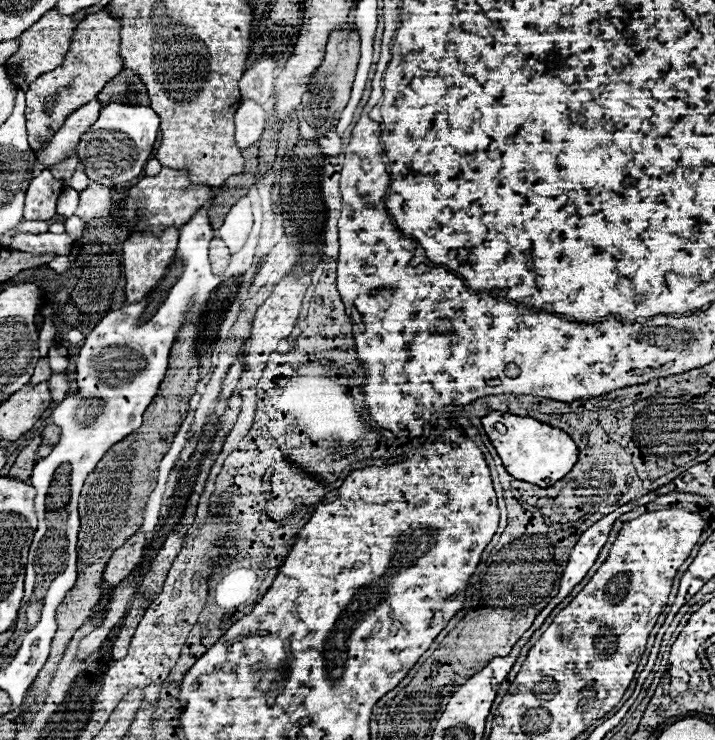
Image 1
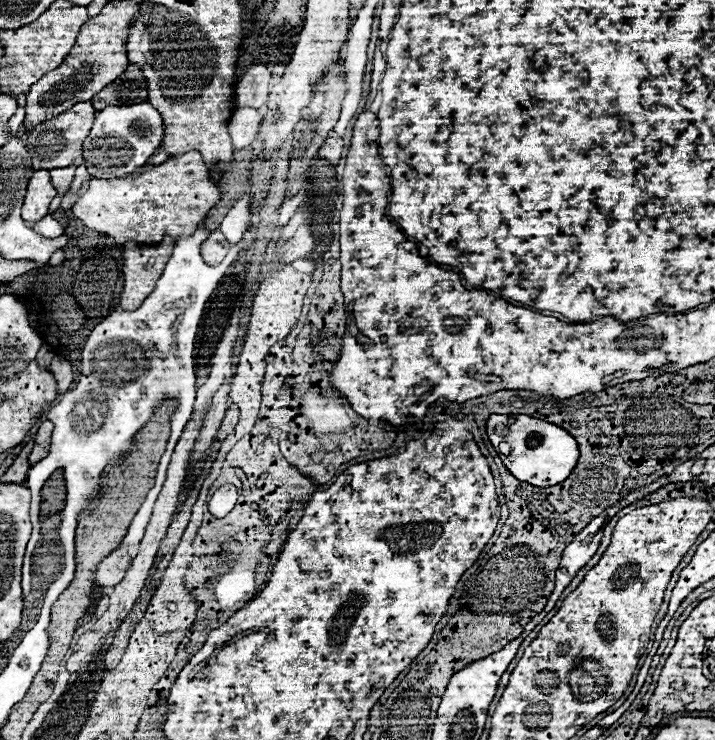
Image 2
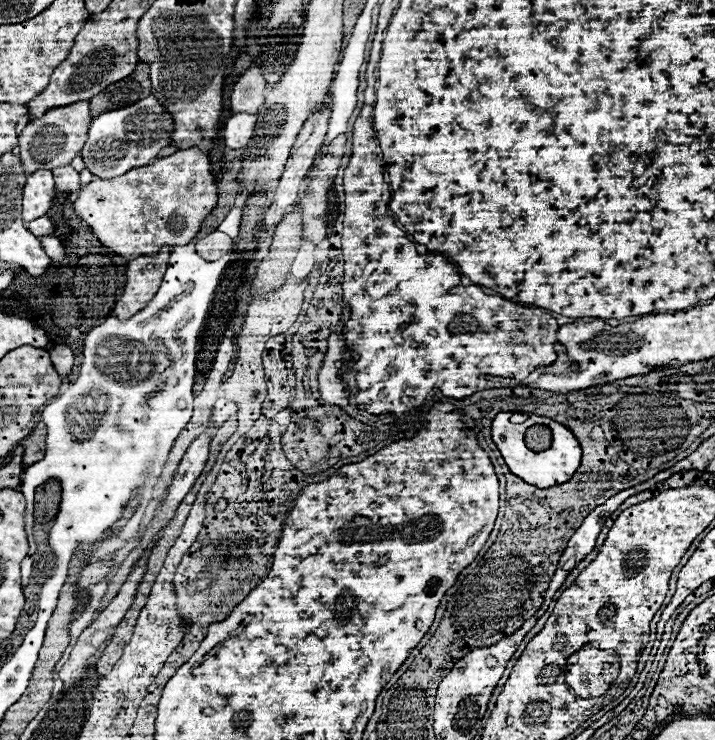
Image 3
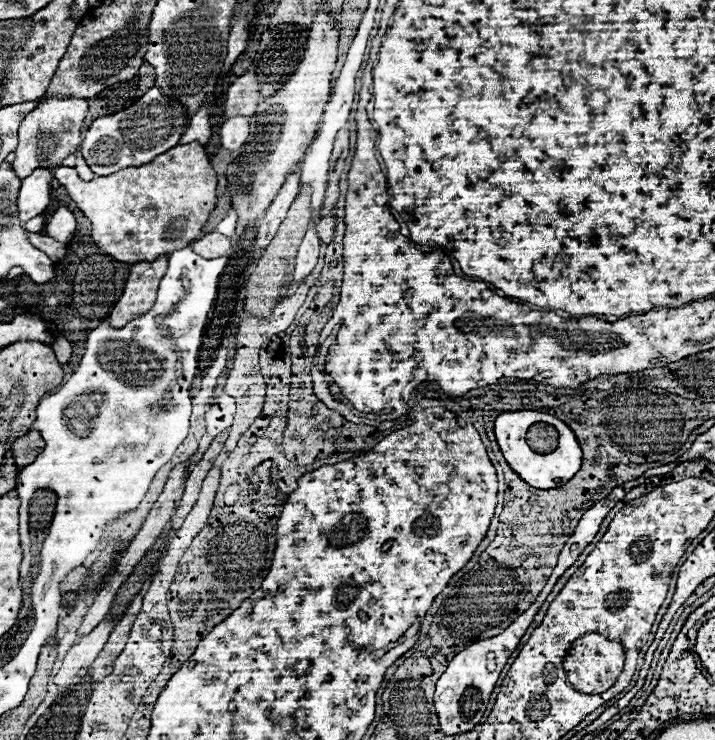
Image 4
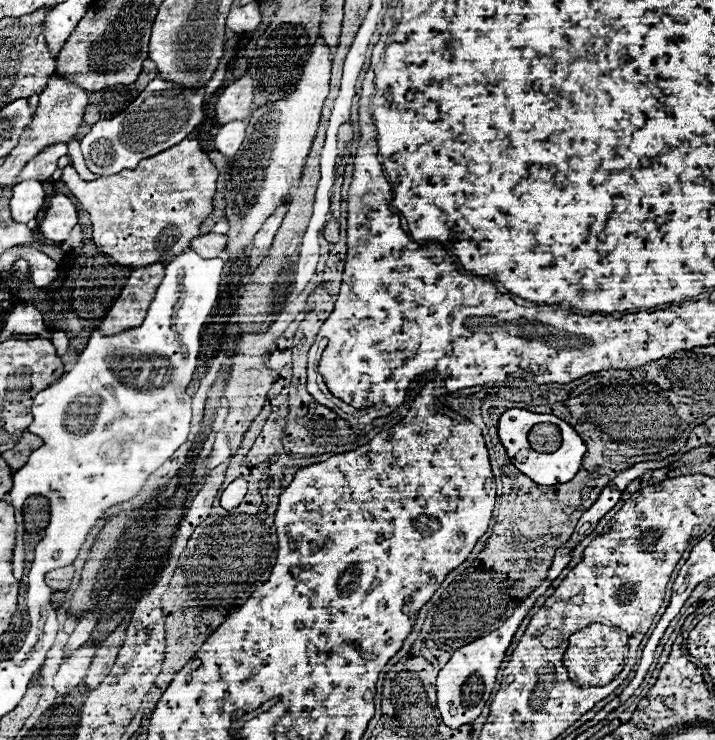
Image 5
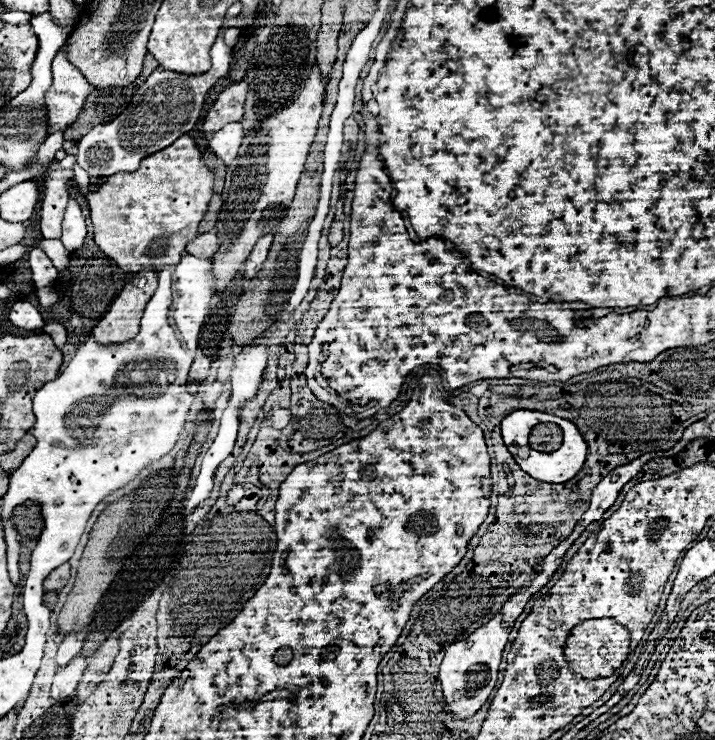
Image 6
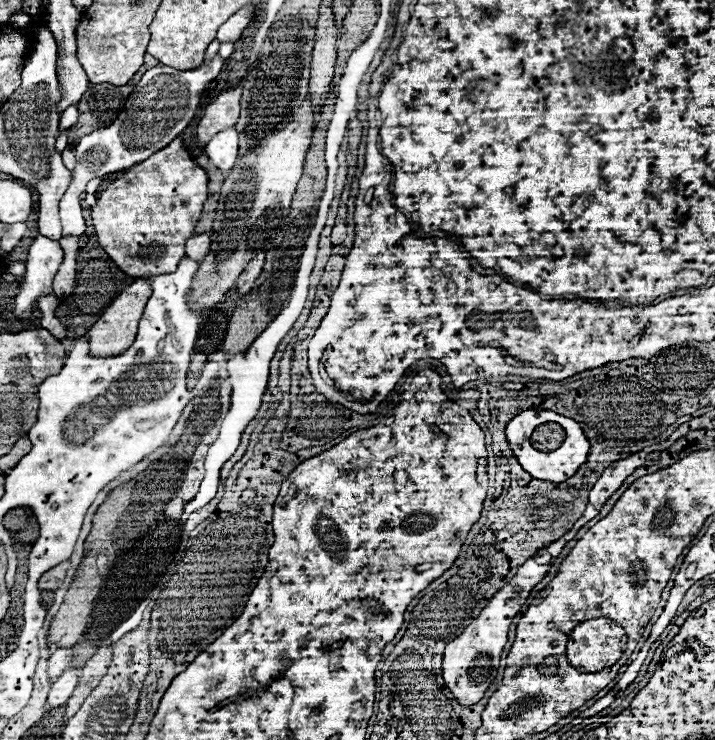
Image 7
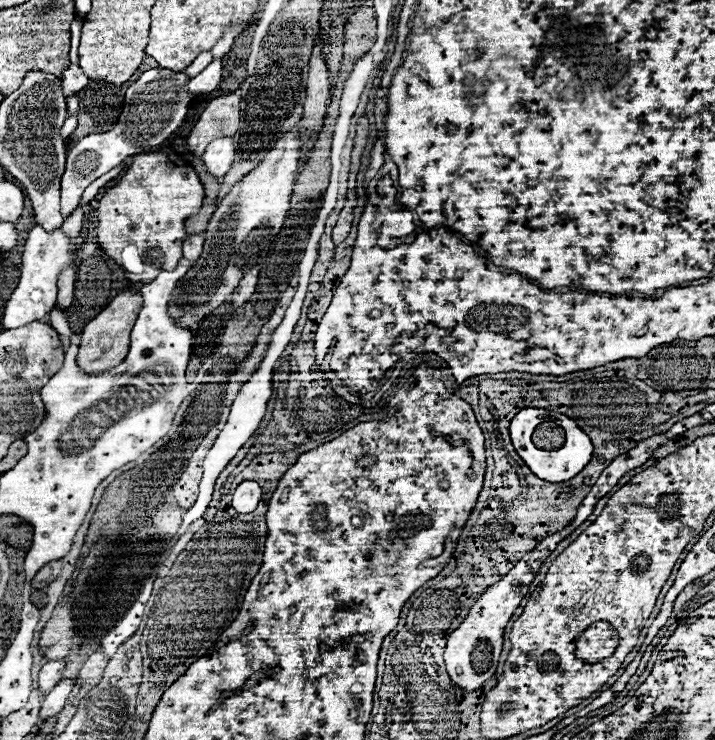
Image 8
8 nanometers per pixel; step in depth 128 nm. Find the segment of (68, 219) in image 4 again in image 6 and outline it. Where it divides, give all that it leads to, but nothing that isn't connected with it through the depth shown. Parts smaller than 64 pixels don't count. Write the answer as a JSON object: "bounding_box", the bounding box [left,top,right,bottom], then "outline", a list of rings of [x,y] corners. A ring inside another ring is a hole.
{"bounding_box":[40,160,74,238],"outline":[[[52,160],[44,172],[44,200],[40,210],[40,230],[44,238],[60,238],[60,224],[68,204],[68,186],[74,178],[72,170],[60,168],[60,162]]]}

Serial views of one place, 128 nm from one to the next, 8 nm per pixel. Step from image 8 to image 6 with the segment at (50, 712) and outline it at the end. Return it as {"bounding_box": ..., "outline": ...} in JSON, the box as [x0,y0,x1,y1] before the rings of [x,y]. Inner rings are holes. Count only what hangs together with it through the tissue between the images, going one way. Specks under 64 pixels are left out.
{"bounding_box":[52,656,86,700],"outline":[[[76,656],[66,668],[60,668],[54,676],[54,682],[52,682],[52,698],[54,700],[66,700],[74,694],[82,674],[86,670],[86,658],[84,656]]]}

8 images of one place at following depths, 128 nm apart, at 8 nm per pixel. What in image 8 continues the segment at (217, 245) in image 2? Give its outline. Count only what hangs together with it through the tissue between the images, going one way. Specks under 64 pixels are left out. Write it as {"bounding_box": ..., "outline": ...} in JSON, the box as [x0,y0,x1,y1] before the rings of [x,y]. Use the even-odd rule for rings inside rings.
{"bounding_box":[182,234,204,260],"outline":[[[200,234],[196,236],[190,236],[184,240],[184,246],[182,246],[182,254],[186,260],[196,260],[200,254],[202,254],[202,244],[204,244],[204,238]]]}

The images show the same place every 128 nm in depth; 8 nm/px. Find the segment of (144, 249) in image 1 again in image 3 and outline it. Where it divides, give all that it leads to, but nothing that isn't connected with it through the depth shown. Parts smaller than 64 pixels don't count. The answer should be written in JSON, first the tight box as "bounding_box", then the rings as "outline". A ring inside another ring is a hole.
{"bounding_box":[114,246,170,320],"outline":[[[164,246],[156,256],[138,256],[128,262],[124,294],[114,306],[114,316],[124,320],[142,310],[158,292],[162,282],[170,248]]]}

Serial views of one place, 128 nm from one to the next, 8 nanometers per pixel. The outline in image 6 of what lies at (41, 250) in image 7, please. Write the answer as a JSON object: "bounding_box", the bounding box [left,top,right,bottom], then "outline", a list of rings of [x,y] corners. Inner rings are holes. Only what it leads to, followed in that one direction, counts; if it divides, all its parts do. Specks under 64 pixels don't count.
{"bounding_box":[30,254,58,288],"outline":[[[32,254],[30,270],[32,270],[32,280],[38,288],[50,286],[58,278],[58,270],[52,266],[52,260],[46,254]]]}

